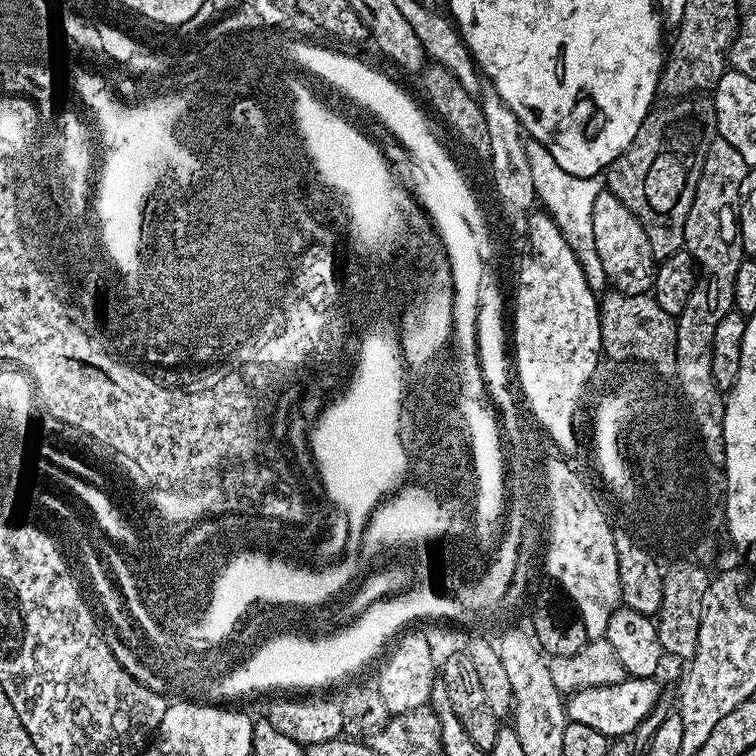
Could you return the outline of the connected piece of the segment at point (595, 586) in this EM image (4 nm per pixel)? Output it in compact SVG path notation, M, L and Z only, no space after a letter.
M551 458L545 459L544 463L544 474L545 474L545 491L547 492L547 509L546 509L546 543L542 548L542 562L544 560L544 568L557 580L558 583L564 587L563 595L576 603L576 608L580 611L580 620L582 623L582 631L584 631L589 640L601 639L608 631L608 623L612 617L612 611L615 608L621 607L622 601L620 598L620 575L618 574L618 550L616 549L616 532L612 524L608 521L608 516L604 513L604 508L602 505L596 501L596 496L592 493L592 488L567 464L564 460L551 460Z

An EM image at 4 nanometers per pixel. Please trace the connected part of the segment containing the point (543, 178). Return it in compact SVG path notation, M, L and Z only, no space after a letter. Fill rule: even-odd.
M525 139L526 154L532 163L534 186L543 211L562 230L570 250L578 258L582 266L582 274L586 274L586 282L590 290L597 294L603 293L609 287L606 270L602 270L602 258L598 258L598 246L594 246L594 198L605 191L606 184L600 176L575 176L566 174L555 162L548 159L548 151L537 140Z

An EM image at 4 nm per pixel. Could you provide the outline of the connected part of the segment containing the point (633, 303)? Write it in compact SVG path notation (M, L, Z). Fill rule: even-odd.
M615 290L603 293L600 305L600 347L612 360L637 360L656 372L676 371L676 321L651 295L627 296Z

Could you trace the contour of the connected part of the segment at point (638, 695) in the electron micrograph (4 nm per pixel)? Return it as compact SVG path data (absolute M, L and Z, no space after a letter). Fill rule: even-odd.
M629 678L617 684L584 688L567 697L567 718L571 723L594 726L602 735L609 738L628 738L636 727L644 721L657 704L661 703L659 679Z

